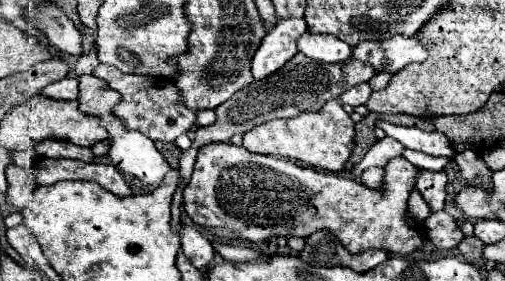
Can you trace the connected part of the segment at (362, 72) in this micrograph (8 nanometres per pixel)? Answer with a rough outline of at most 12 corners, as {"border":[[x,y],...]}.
{"border":[[298,52],[220,104],[180,156],[180,188],[200,146],[274,118],[318,112],[376,70]]}

